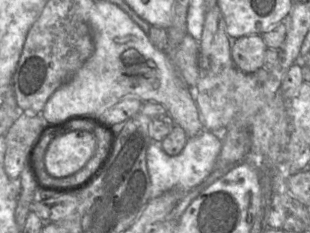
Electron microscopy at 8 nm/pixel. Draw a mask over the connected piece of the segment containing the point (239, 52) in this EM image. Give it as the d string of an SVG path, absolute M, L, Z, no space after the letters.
M261 35L232 40L231 56L238 70L253 75L263 66L267 46Z

